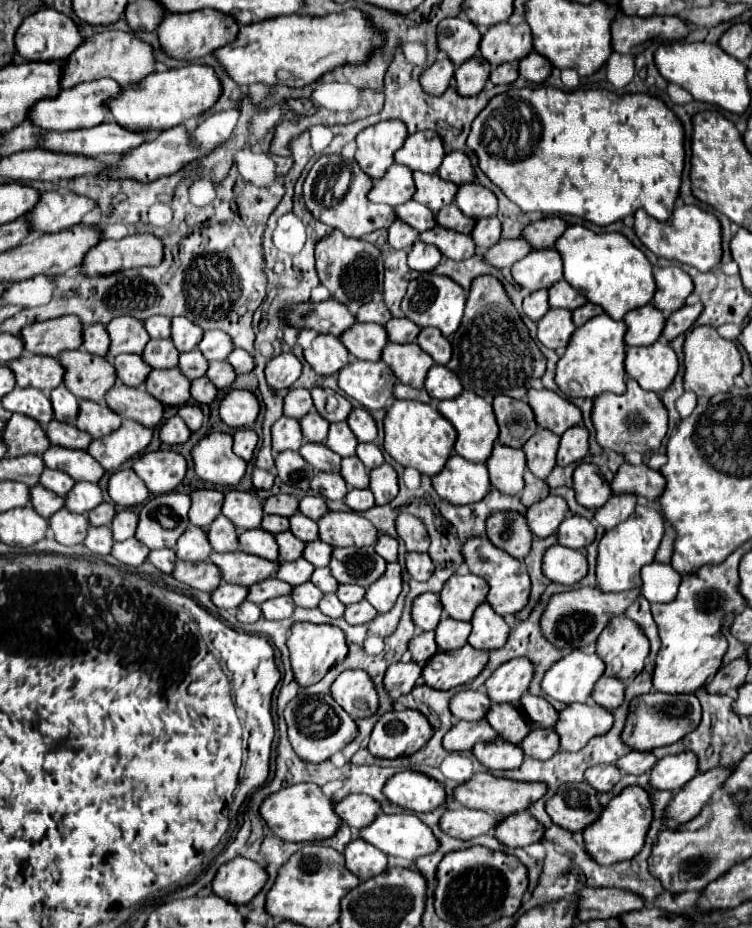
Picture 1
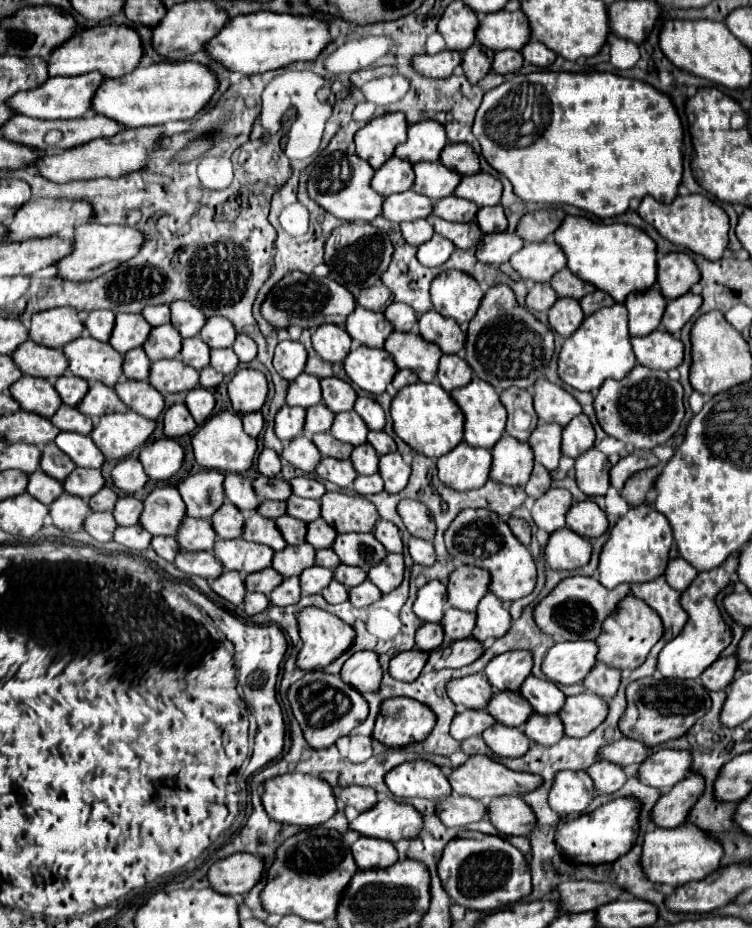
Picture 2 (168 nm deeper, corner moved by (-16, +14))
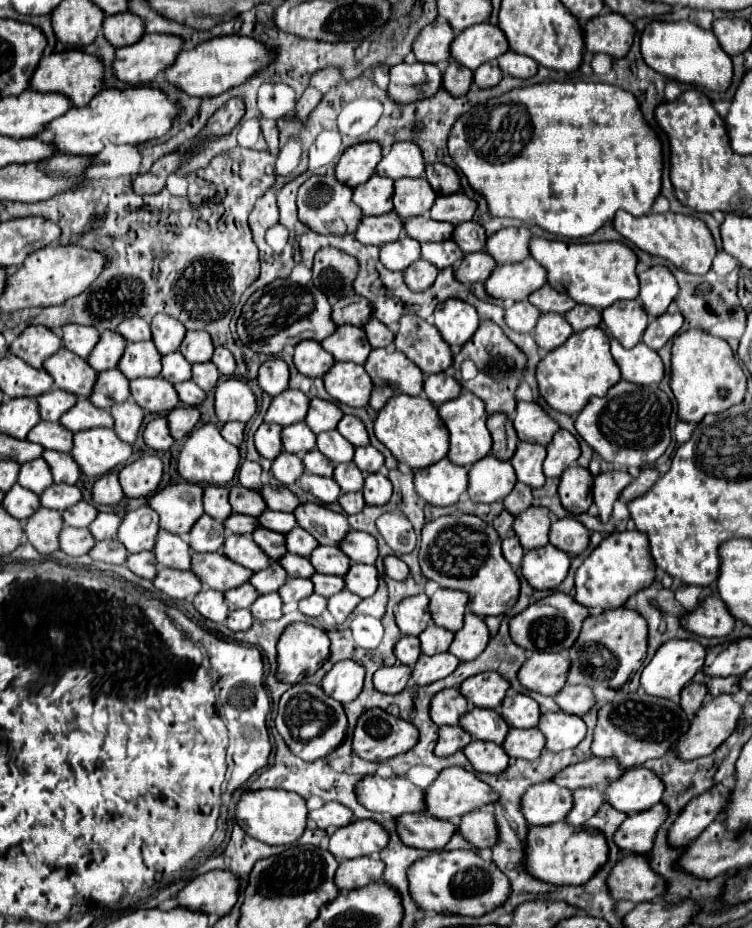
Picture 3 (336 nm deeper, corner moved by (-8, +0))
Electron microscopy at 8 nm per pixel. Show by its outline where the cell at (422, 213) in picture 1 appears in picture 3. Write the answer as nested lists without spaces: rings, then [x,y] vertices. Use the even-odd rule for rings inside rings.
[[[392,210],[388,214],[380,214],[380,216],[364,216],[354,236],[362,244],[384,246],[384,244],[400,238],[402,232],[404,232],[404,222],[396,214],[396,210]]]

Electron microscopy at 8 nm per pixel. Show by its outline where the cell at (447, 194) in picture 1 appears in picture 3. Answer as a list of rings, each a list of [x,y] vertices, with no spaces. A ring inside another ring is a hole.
[[[402,178],[394,182],[392,202],[400,218],[408,220],[412,216],[428,214],[436,196],[438,194],[432,190],[426,178]]]

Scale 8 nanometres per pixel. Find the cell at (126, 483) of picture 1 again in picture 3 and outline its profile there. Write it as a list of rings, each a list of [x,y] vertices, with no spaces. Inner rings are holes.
[[[110,472],[104,474],[100,480],[96,480],[96,484],[92,486],[92,496],[96,504],[106,504],[106,506],[118,504],[124,498],[122,486],[118,482],[118,474]]]

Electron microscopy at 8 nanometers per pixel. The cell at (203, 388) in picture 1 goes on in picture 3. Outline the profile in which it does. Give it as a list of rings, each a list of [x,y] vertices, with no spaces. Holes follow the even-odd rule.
[[[192,380],[176,384],[176,392],[178,392],[182,404],[186,404],[186,406],[198,406],[206,398],[206,392],[200,390],[200,386],[196,386]]]

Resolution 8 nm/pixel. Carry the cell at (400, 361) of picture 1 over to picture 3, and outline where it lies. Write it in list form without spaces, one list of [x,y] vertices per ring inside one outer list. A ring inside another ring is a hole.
[[[386,348],[372,350],[364,368],[376,386],[390,384],[396,386],[396,390],[410,396],[422,394],[424,388],[422,370],[398,350],[386,350]]]

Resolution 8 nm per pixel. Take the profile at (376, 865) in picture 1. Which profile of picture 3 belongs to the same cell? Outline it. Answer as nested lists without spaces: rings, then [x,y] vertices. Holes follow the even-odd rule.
[[[352,858],[352,862],[340,862],[336,870],[336,884],[338,888],[362,888],[372,882],[382,880],[384,862],[374,858]]]

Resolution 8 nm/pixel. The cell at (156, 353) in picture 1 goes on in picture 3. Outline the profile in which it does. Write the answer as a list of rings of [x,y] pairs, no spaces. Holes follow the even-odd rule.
[[[132,342],[126,346],[126,352],[118,364],[126,378],[142,378],[142,376],[158,376],[160,374],[160,352],[154,342]]]

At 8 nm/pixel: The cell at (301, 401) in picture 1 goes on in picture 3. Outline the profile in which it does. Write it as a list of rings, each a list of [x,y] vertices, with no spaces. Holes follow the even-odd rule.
[[[288,388],[272,400],[264,422],[290,426],[290,424],[304,420],[306,412],[308,412],[308,396],[300,390]]]

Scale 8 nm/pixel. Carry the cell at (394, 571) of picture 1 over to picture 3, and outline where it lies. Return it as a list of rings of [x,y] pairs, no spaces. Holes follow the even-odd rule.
[[[352,564],[348,574],[344,576],[346,588],[360,598],[370,598],[378,590],[378,570],[368,564]]]

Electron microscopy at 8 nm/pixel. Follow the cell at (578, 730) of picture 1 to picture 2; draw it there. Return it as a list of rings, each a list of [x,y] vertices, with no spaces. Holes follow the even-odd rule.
[[[582,692],[578,696],[566,698],[566,704],[558,712],[564,734],[566,736],[588,736],[608,714],[606,700],[600,700],[600,696],[592,696],[588,692]]]

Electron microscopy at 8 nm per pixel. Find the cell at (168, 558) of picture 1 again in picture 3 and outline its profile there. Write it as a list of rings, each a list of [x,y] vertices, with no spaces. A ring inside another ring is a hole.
[[[128,552],[126,566],[142,578],[152,580],[156,576],[156,556],[152,552]]]

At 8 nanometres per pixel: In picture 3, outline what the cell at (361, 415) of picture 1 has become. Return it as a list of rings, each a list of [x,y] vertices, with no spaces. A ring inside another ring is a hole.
[[[344,416],[338,424],[338,430],[344,438],[348,438],[348,442],[352,442],[354,446],[368,446],[370,438],[366,432],[364,422],[358,416]]]

